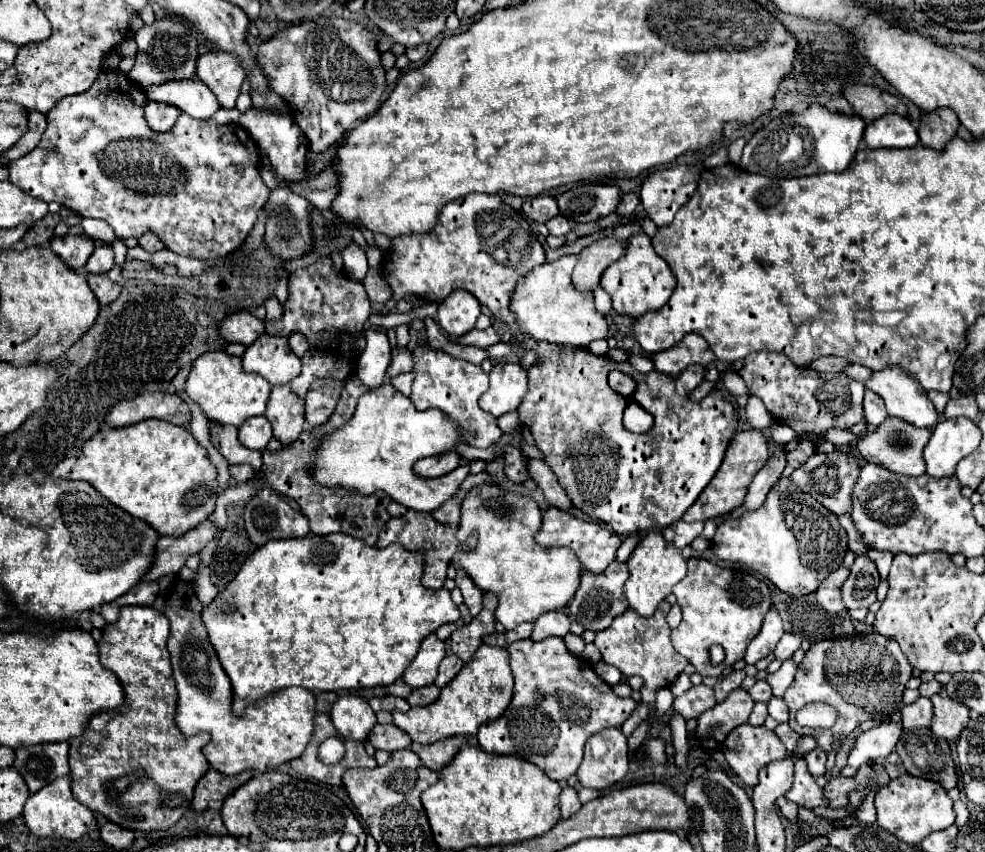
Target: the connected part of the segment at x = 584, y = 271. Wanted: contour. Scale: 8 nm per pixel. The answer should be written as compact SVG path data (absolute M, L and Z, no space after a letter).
M613 235L603 237L579 253L579 261L573 271L573 283L577 289L593 291L599 285L601 273L625 255L627 241L619 241Z

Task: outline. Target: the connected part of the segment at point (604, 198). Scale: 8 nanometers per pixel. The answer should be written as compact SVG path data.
M579 185L557 197L563 217L573 223L589 223L607 217L621 201L621 191L615 185Z

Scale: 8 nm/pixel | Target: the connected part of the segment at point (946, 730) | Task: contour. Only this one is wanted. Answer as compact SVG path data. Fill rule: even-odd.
M933 695L933 721L931 731L947 741L955 741L969 723L969 709L949 697Z

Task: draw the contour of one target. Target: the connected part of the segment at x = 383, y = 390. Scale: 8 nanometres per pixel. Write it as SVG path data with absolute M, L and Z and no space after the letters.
M385 381L375 391L367 391L357 399L357 409L345 425L317 437L309 475L325 487L343 487L361 495L383 491L407 509L431 513L459 491L461 481L469 475L469 465L461 465L445 477L435 479L415 475L413 465L427 455L455 449L455 443L461 439L457 425L439 413L439 409L417 411L409 397Z

